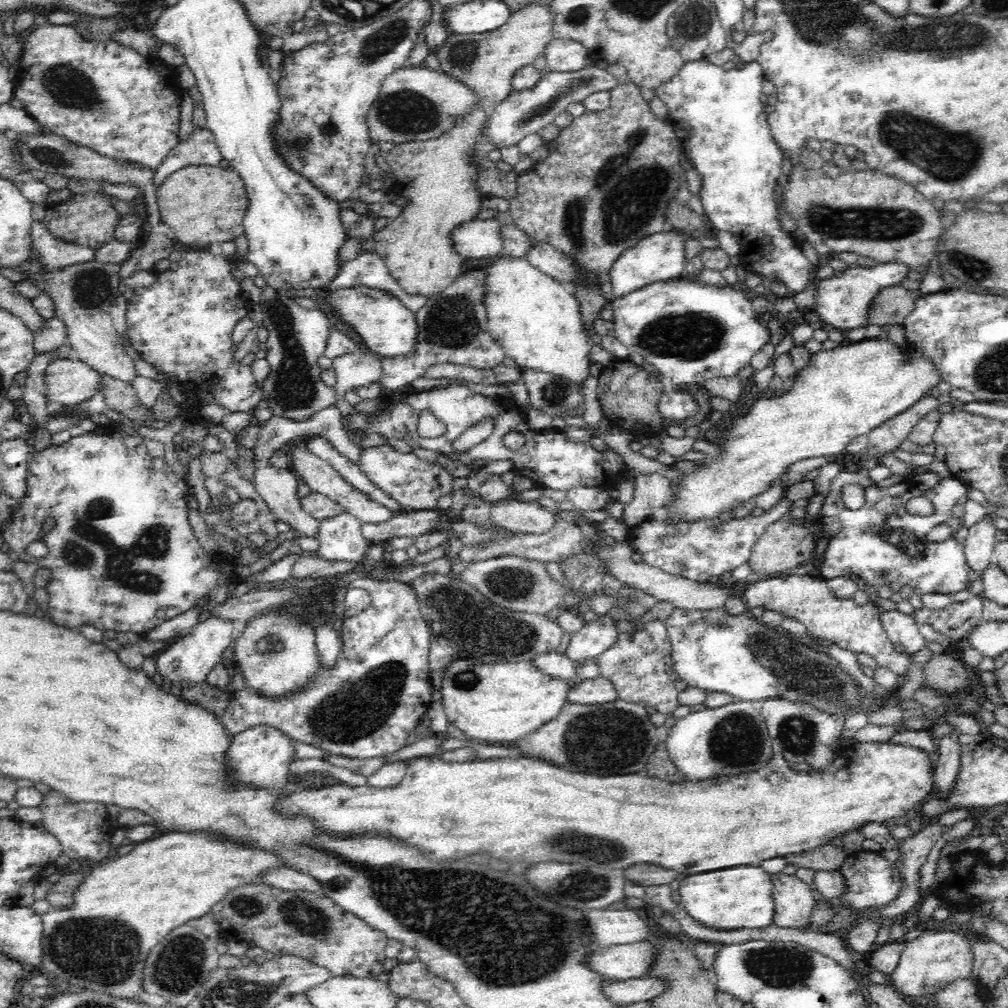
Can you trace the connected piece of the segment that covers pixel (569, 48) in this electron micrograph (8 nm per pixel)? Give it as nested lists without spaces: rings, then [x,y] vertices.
[[[552,40],[546,46],[546,62],[552,72],[578,72],[592,64],[590,50],[578,42],[570,40]]]

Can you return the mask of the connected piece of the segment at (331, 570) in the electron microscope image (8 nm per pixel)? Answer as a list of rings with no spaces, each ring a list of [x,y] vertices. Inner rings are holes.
[[[316,554],[308,556],[296,556],[290,568],[290,576],[304,580],[304,578],[320,578],[320,576],[342,576],[354,570],[358,562],[328,562],[324,558],[318,558]]]

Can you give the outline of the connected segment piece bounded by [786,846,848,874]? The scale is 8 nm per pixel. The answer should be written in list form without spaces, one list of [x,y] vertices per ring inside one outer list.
[[[826,846],[824,850],[816,850],[814,854],[806,854],[802,858],[790,854],[790,858],[786,858],[790,862],[790,866],[796,868],[810,868],[816,874],[820,872],[834,872],[840,870],[842,864],[846,862],[848,854],[844,854],[844,848],[840,846]]]

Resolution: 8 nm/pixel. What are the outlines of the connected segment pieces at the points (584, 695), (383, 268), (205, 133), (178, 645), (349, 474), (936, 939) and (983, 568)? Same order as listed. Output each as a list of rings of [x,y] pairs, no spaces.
[[[596,678],[596,680],[586,680],[586,682],[576,682],[574,690],[570,690],[570,702],[572,704],[582,704],[582,706],[592,706],[592,704],[610,704],[620,700],[620,694],[610,678]]]
[[[362,252],[358,258],[346,262],[346,268],[344,268],[342,276],[336,278],[326,288],[326,292],[336,294],[336,292],[350,290],[350,288],[360,288],[360,286],[388,290],[388,292],[400,296],[402,302],[406,304],[406,308],[412,310],[412,312],[416,312],[416,314],[428,302],[428,296],[422,296],[422,294],[406,294],[402,290],[402,286],[396,284],[396,278],[390,276],[390,268],[374,252]]]
[[[198,126],[156,168],[150,178],[150,186],[160,188],[170,176],[178,174],[180,170],[186,170],[190,166],[218,166],[220,160],[222,152],[216,146],[216,136],[208,128]]]
[[[210,616],[206,622],[198,622],[192,630],[192,634],[180,638],[178,642],[172,640],[168,644],[168,648],[162,650],[162,654],[156,658],[158,664],[158,672],[164,676],[166,686],[176,688],[180,680],[190,680],[190,682],[204,682],[208,680],[208,672],[212,666],[220,664],[224,650],[232,644],[234,636],[234,618],[226,618],[226,616]]]
[[[314,436],[314,440],[308,442],[308,450],[310,450],[314,456],[318,456],[318,458],[328,460],[330,466],[332,466],[340,476],[344,476],[348,484],[352,484],[356,490],[360,490],[360,492],[364,492],[366,496],[370,496],[374,502],[378,502],[378,504],[382,504],[382,506],[386,506],[386,508],[392,508],[392,510],[396,510],[396,512],[404,512],[402,506],[398,506],[398,502],[390,500],[390,496],[386,496],[378,486],[374,486],[374,484],[362,474],[360,466],[354,466],[354,464],[350,464],[350,460],[346,460],[344,456],[340,456],[340,454],[336,452],[336,448],[334,448],[326,438]]]
[[[948,928],[940,930],[926,930],[920,938],[914,938],[912,942],[906,942],[906,948],[900,956],[900,962],[894,972],[890,972],[892,988],[900,996],[910,998],[922,998],[926,992],[936,992],[944,984],[950,984],[960,978],[972,978],[974,974],[974,954],[970,948],[970,942]]]
[[[988,514],[986,520],[968,526],[968,538],[964,542],[964,558],[974,572],[974,576],[982,578],[990,568],[994,568],[994,548],[1000,538],[1000,532],[994,526],[992,516]]]

